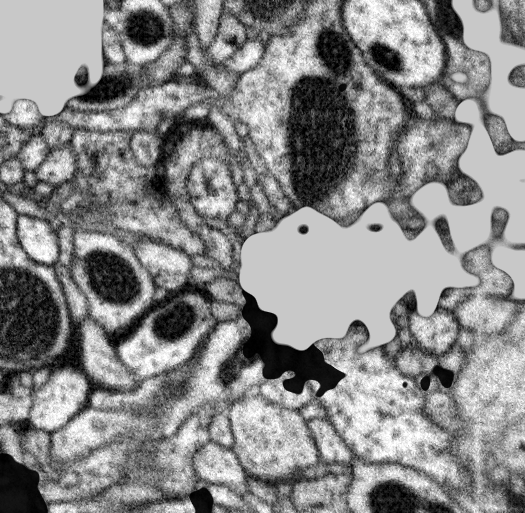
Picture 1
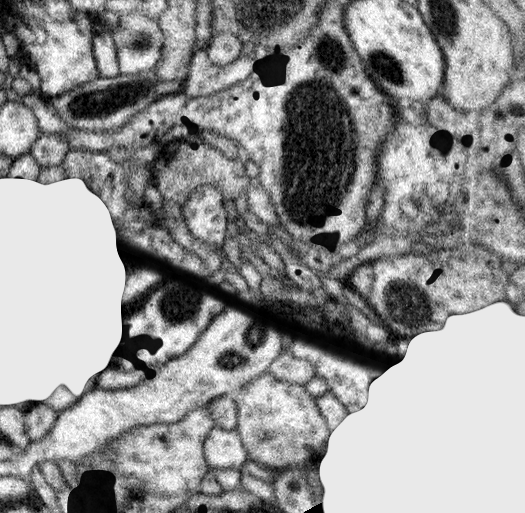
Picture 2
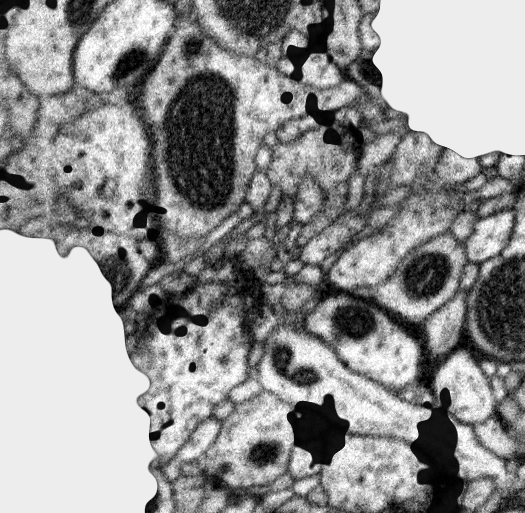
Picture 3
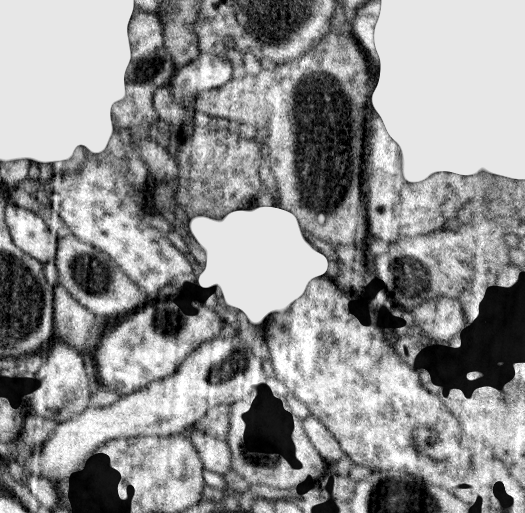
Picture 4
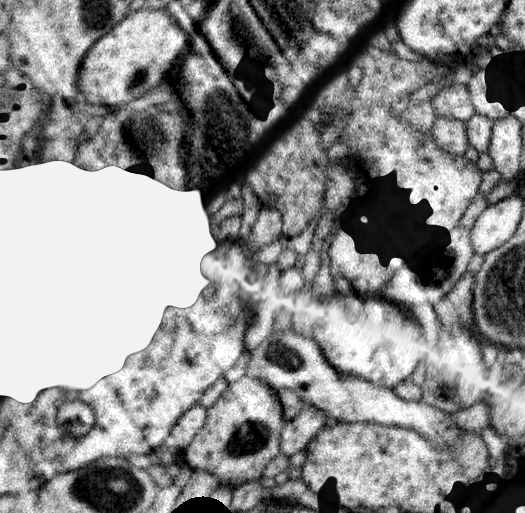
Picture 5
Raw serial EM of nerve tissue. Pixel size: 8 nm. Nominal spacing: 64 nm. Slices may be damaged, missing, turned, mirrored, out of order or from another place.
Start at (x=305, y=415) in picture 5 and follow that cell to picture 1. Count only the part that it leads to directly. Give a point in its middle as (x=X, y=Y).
(x=217, y=464)

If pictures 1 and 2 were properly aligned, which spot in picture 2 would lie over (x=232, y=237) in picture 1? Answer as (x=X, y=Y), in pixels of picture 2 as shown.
(x=224, y=257)

